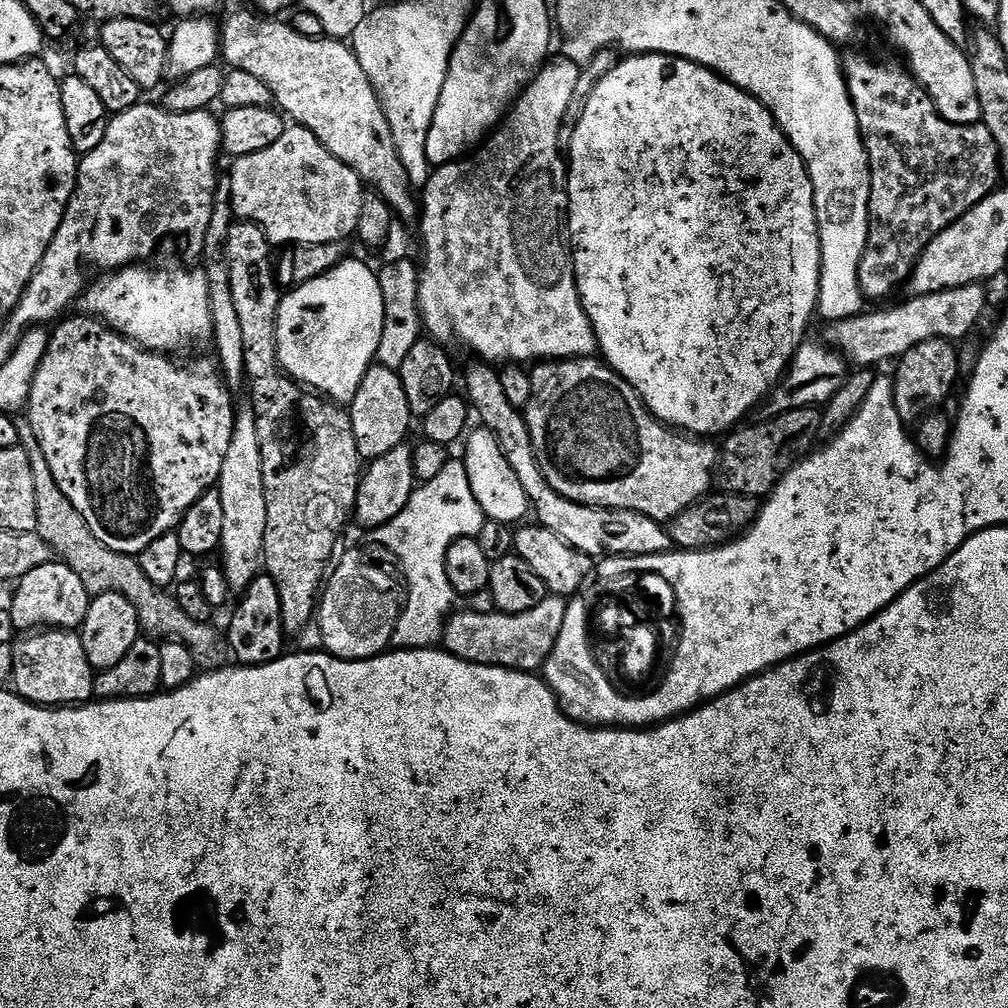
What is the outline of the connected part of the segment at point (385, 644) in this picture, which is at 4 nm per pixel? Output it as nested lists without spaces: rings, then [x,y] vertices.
[[[326,582],[318,600],[318,624],[320,632],[328,639],[326,651],[329,656],[339,660],[368,660],[381,653],[387,653],[392,643],[392,635],[401,612],[386,610],[382,612],[380,602],[370,598],[368,608],[338,604],[340,598],[360,598],[360,584],[354,582]]]

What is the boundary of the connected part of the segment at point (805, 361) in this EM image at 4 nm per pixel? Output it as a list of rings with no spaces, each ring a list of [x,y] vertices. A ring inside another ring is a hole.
[[[805,342],[801,344],[796,355],[792,357],[792,362],[780,383],[765,396],[764,403],[759,405],[760,420],[773,420],[774,417],[780,416],[784,412],[798,408],[823,406],[830,398],[834,398],[834,394],[838,394],[838,390],[850,375],[850,365],[835,348],[824,342],[819,343]]]

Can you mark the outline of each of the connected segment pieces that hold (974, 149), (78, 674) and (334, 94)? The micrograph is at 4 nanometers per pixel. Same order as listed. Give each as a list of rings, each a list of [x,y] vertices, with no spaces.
[[[852,52],[845,55],[842,60],[844,69],[844,81],[848,87],[848,93],[854,106],[854,114],[858,114],[858,126],[860,136],[864,140],[865,148],[868,151],[868,165],[872,175],[872,189],[870,190],[870,206],[868,207],[868,241],[864,247],[864,253],[860,259],[860,269],[858,278],[860,279],[860,290],[869,301],[884,300],[900,283],[907,281],[916,270],[916,264],[920,261],[920,255],[930,246],[930,242],[938,234],[942,234],[947,227],[950,227],[956,220],[966,215],[977,204],[986,199],[997,190],[1001,183],[1000,171],[1000,147],[994,142],[990,130],[983,124],[951,124],[950,121],[942,119],[930,94],[921,86],[916,77],[908,71],[903,63],[895,64],[892,60],[871,60],[868,56],[863,56],[860,52]]]
[[[40,630],[20,638],[12,648],[12,684],[16,695],[24,702],[38,704],[41,708],[71,708],[89,703],[96,690],[96,678],[86,658],[86,650],[82,650],[79,631]]]
[[[234,8],[225,16],[220,33],[223,60],[225,58],[231,69],[244,71],[261,80],[272,92],[275,105],[293,123],[313,130],[324,128],[322,139],[326,150],[344,165],[350,166],[361,181],[392,209],[392,152],[397,150],[397,146],[376,92],[352,48],[341,39],[302,36],[291,23],[282,22],[280,18],[261,16],[253,9],[250,10]]]

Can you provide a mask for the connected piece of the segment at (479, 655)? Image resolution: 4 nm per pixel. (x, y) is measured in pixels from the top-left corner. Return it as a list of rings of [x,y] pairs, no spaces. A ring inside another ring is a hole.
[[[549,594],[542,602],[538,602],[534,610],[526,610],[522,614],[506,614],[495,610],[459,612],[449,616],[445,623],[443,651],[471,664],[535,673],[543,669],[554,650],[554,642],[558,642],[558,634],[562,634],[562,622],[566,622],[568,613],[568,600],[563,596]]]

